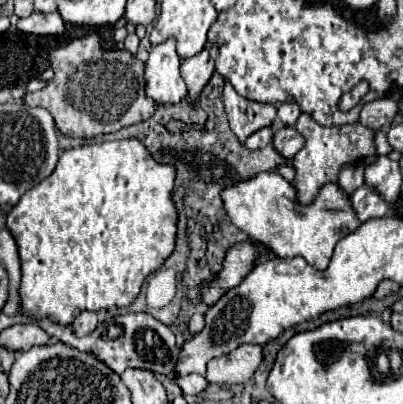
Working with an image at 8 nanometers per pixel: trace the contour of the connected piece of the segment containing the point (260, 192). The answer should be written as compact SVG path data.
M259 172L249 180L241 180L221 190L225 212L231 222L247 232L255 242L265 244L279 258L303 256L317 270L325 270L335 244L353 232L361 222L355 218L349 196L337 184L325 184L309 206L297 204L293 186L277 172Z

